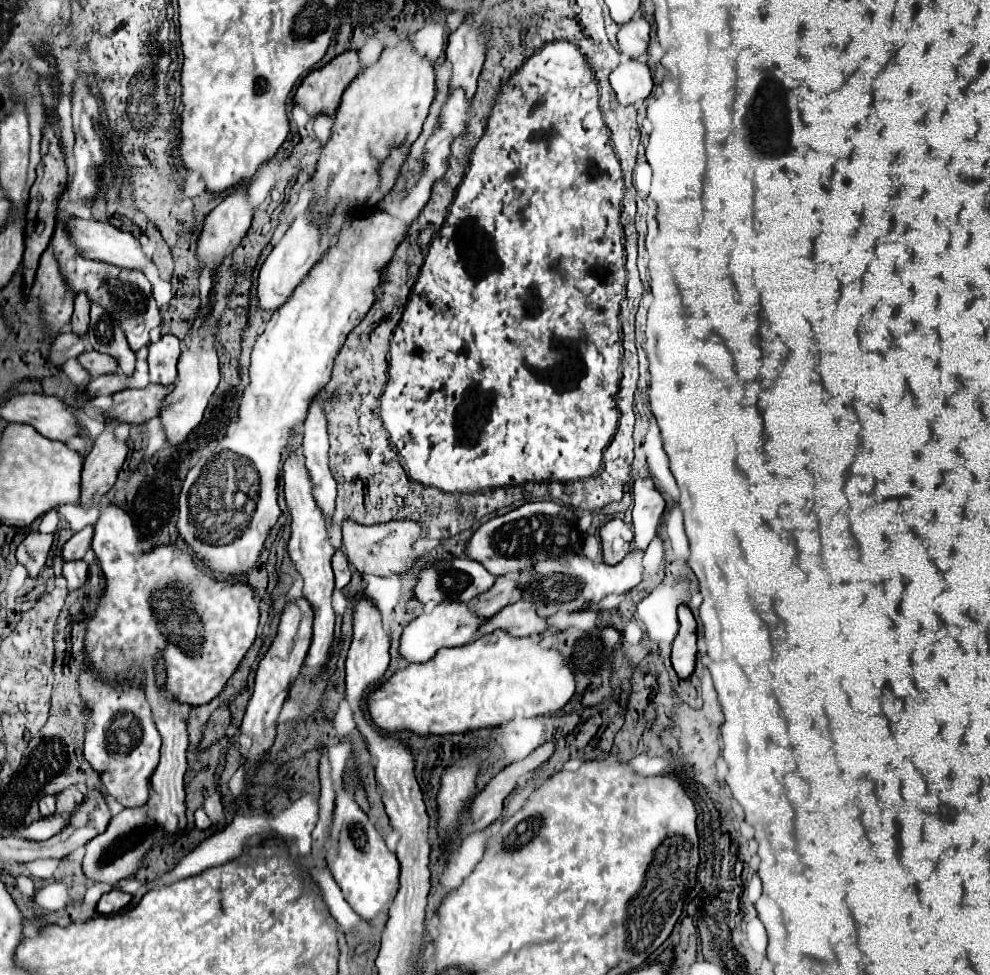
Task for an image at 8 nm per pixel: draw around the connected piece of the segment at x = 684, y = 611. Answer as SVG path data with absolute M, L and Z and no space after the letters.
M687 605L679 607L679 623L681 623L681 629L679 629L679 633L677 633L675 641L673 641L671 663L673 663L673 667L677 671L677 675L681 679L685 679L685 677L689 677L693 673L695 653L697 653L697 647L695 647L697 621L693 617L693 611Z

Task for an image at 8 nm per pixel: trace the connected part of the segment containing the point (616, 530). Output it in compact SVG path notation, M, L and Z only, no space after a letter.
M613 519L601 527L601 545L603 545L603 561L607 565L621 563L631 551L633 531L621 519Z

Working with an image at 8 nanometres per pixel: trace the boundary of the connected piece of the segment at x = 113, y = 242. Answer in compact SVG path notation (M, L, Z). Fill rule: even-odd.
M75 217L75 219L69 219L69 231L73 235L73 241L79 247L79 253L87 259L97 259L97 261L103 261L121 269L129 269L129 271L145 271L145 267L151 263L151 257L145 255L139 239L135 239L131 233L119 231L117 227L109 223Z

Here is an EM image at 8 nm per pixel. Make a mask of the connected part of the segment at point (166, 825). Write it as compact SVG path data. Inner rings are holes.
M171 713L165 721L155 723L161 737L163 737L163 747L161 747L161 763L155 769L155 775L151 777L151 799L147 801L147 807L151 807L151 817L167 831L181 831L185 829L185 791L183 791L183 777L187 773L187 723L179 713Z

